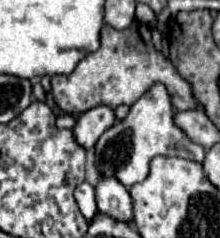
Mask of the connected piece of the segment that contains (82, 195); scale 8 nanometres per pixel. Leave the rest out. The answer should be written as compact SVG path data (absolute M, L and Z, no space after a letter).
M82 182L76 192L76 202L80 206L80 212L82 216L86 218L86 222L92 222L92 218L98 214L98 208L96 208L96 198L94 198L94 188L88 184L88 182Z

